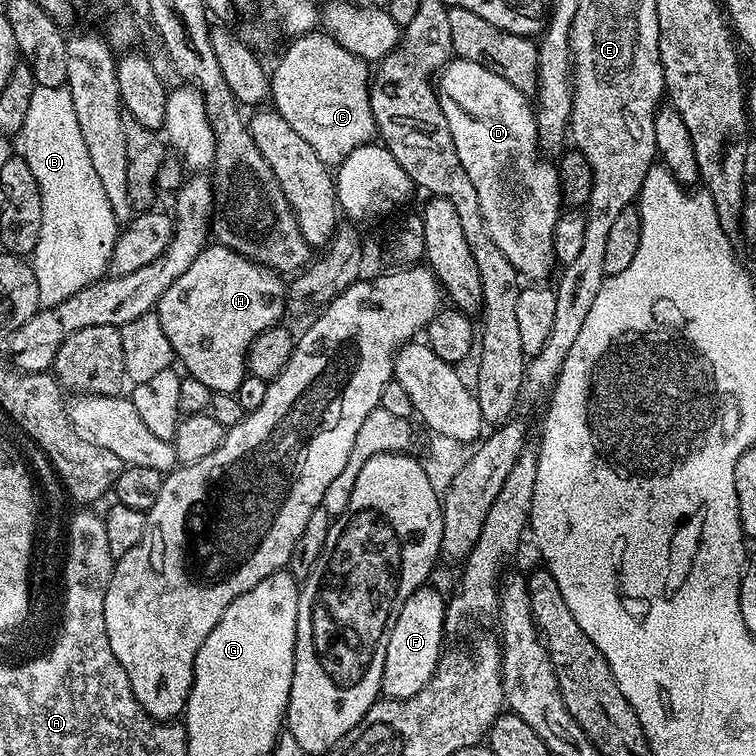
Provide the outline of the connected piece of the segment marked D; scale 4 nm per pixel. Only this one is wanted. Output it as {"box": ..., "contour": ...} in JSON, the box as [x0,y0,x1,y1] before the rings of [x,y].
{"box":[434,58,562,281],"contour":[[[459,58],[440,69],[434,87],[458,150],[458,162],[478,190],[478,206],[482,206],[490,238],[525,281],[547,281],[552,264],[557,263],[554,234],[562,215],[560,176],[555,163],[540,160],[536,113],[529,97],[496,71]]]}

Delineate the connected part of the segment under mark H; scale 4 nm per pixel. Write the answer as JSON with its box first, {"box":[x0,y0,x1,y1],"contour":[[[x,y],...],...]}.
{"box":[155,242,286,392],"contour":[[[219,242],[209,243],[200,253],[198,258],[194,258],[194,262],[190,262],[187,270],[179,276],[174,283],[166,290],[166,294],[162,294],[162,298],[155,306],[156,317],[162,322],[162,331],[165,332],[166,338],[170,338],[170,346],[172,347],[172,355],[177,361],[184,363],[183,371],[189,376],[198,378],[198,382],[202,382],[212,392],[234,392],[238,390],[238,386],[242,386],[244,377],[249,375],[248,370],[248,351],[254,342],[254,338],[258,338],[258,334],[262,334],[266,330],[277,327],[281,323],[280,315],[286,312],[286,284],[277,273],[271,268],[265,268],[264,265],[256,263],[254,260],[248,260],[242,254],[238,254],[234,250],[230,250],[225,244]]]}

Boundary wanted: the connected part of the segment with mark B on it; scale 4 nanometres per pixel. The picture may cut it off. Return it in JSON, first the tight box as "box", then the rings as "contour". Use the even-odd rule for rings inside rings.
{"box":[21,86,120,308],"contour":[[[66,86],[42,87],[34,89],[23,128],[21,157],[30,166],[30,171],[38,184],[42,202],[42,223],[38,242],[30,256],[30,263],[38,281],[38,296],[43,308],[72,297],[98,279],[103,279],[111,265],[113,248],[120,233],[119,221],[116,221],[110,202],[103,192],[102,182],[91,165],[90,152],[79,127],[78,116],[74,109],[74,100]]]}

